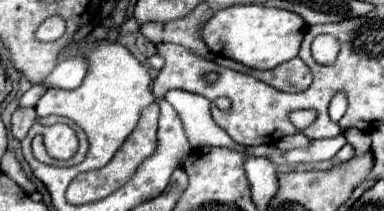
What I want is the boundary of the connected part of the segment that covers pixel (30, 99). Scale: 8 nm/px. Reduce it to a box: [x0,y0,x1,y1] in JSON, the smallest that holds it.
[20,84,46,106]

